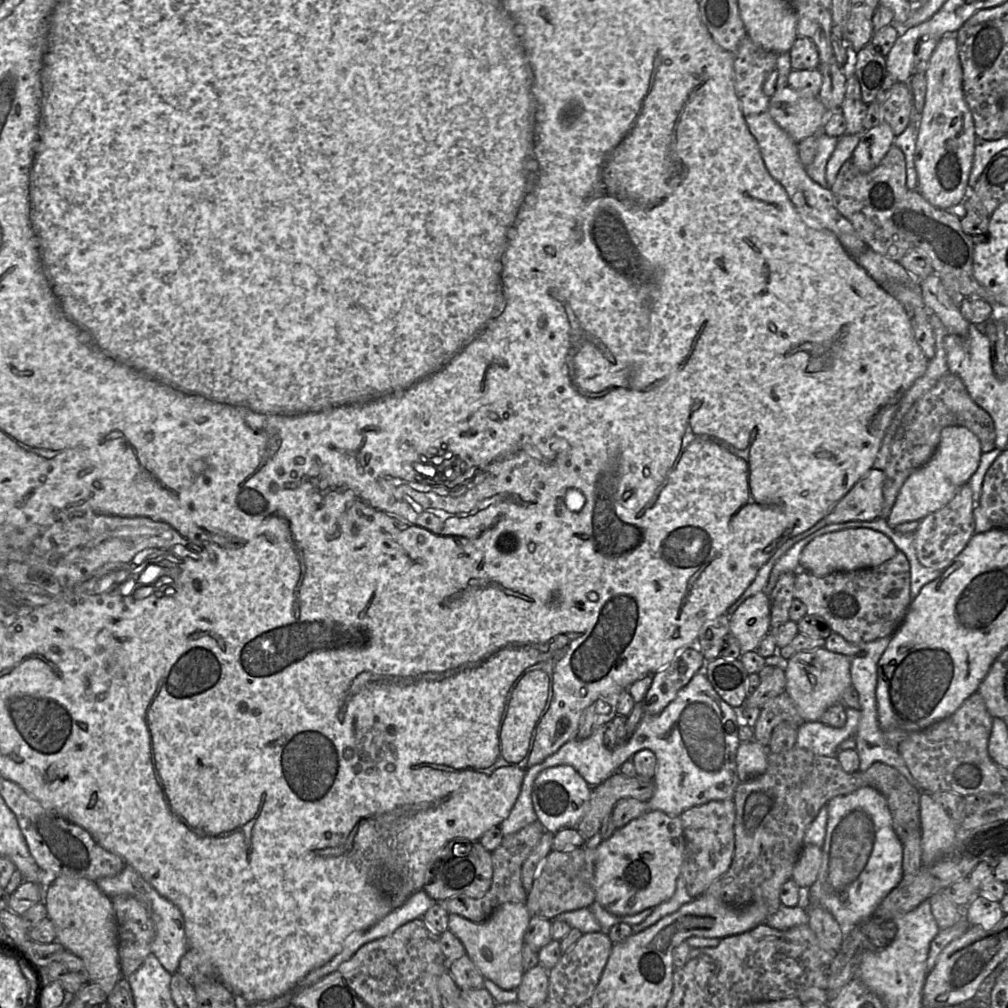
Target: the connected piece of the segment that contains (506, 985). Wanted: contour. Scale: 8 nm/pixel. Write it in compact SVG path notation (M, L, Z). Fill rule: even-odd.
M504 903L483 922L475 923L457 914L448 914L448 930L463 944L468 957L481 974L502 989L517 989L524 973L522 947L531 918L525 903Z

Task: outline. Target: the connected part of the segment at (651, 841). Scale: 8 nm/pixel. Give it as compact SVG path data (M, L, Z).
M650 810L624 827L616 829L613 835L603 840L597 848L589 849L584 846L584 849L587 870L593 874L595 902L616 916L634 915L654 908L674 895L684 856L682 822L680 816L672 817L661 810Z

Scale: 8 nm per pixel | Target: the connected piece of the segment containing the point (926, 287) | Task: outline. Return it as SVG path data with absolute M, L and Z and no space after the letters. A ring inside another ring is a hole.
M931 274L919 280L919 286L926 307L940 318L947 333L964 336L970 323L961 315L959 306L956 306L946 293L940 277Z

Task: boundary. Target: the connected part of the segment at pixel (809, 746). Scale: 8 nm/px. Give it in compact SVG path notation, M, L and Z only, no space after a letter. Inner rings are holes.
M846 707L846 723L841 728L834 728L821 721L804 722L797 732L795 745L820 756L834 757L838 746L845 739L856 735L860 710Z

